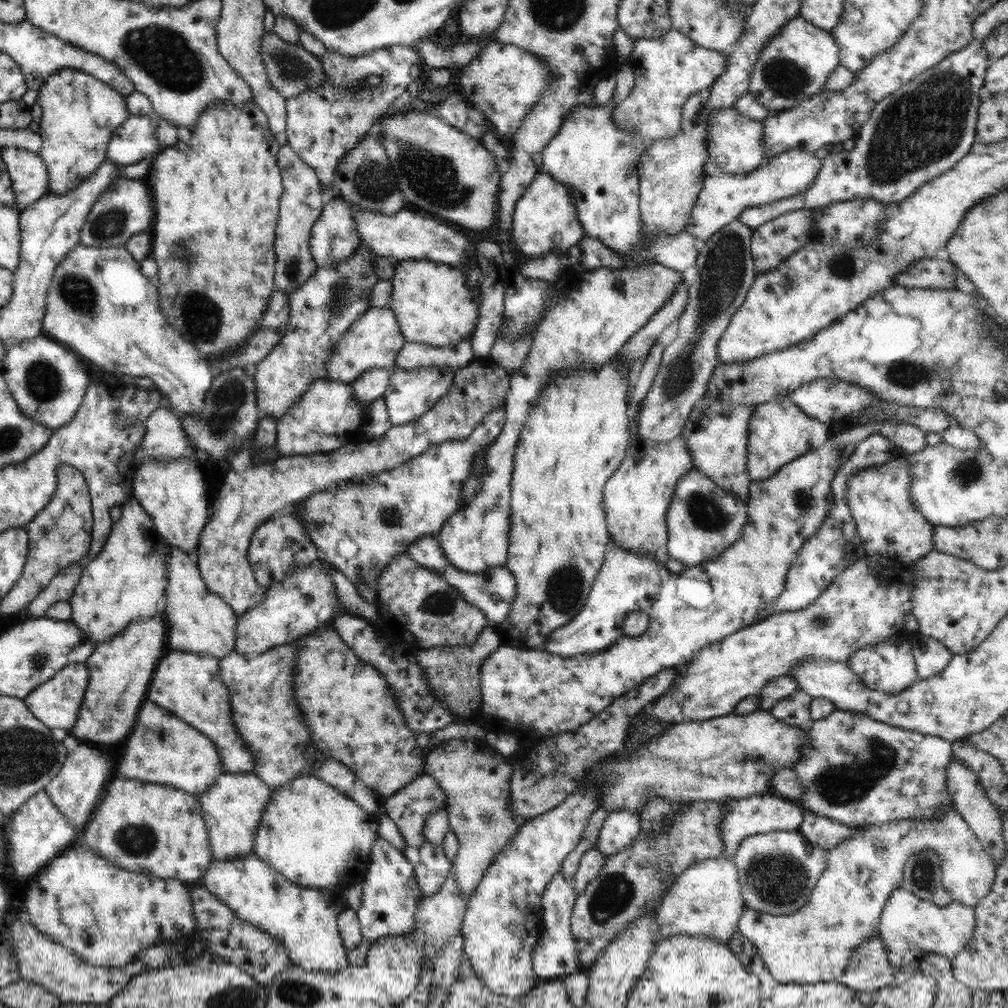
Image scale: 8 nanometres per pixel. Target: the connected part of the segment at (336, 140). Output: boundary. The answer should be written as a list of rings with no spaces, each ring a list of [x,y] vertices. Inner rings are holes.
[[[400,44],[375,49],[363,56],[341,56],[332,50],[325,50],[319,59],[326,83],[285,99],[284,133],[286,145],[313,169],[320,186],[329,188],[332,186],[336,164],[350,148],[357,146],[380,116],[386,116],[391,103],[405,92],[407,84],[418,81],[424,67],[412,46]],[[373,75],[380,78],[380,83],[371,92],[358,89],[362,80]]]

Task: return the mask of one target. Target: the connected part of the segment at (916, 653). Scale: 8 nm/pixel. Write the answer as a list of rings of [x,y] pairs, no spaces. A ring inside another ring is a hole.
[[[921,635],[911,642],[910,651],[919,679],[926,679],[941,672],[952,657],[938,640]]]

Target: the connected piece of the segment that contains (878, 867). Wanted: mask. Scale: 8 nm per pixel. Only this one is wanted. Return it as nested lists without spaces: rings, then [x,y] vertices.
[[[949,804],[939,809],[939,813],[935,810],[935,817],[929,819],[915,818],[913,821],[903,819],[883,825],[869,824],[858,828],[849,838],[829,850],[826,867],[812,888],[808,901],[799,910],[786,916],[771,916],[745,908],[736,931],[754,947],[772,979],[779,981],[780,984],[798,985],[840,980],[852,952],[863,944],[870,934],[876,932],[884,904],[891,892],[900,886],[905,863],[925,850],[937,855],[942,874],[942,887],[953,901],[974,907],[989,892],[995,876],[994,866],[977,841],[977,837],[959,817],[955,808]]]

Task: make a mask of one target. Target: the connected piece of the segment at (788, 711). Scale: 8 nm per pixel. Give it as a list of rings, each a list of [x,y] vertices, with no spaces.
[[[797,689],[793,694],[778,700],[768,711],[785,724],[809,728],[812,721],[808,709],[811,699],[805,692]]]

